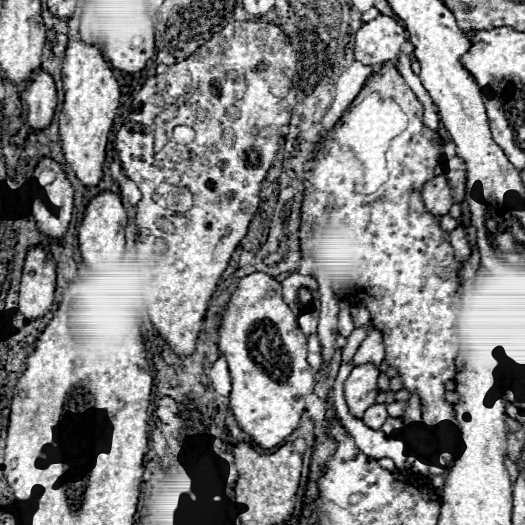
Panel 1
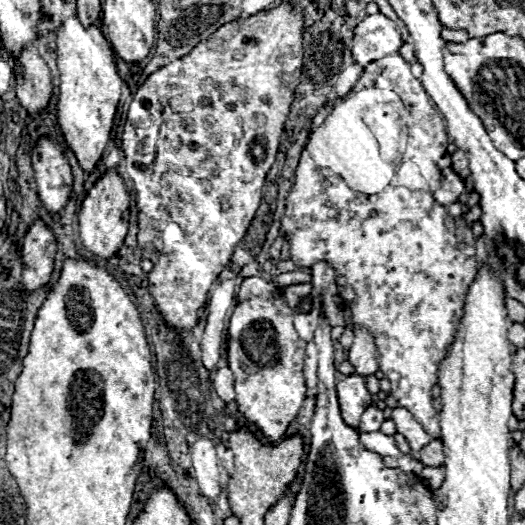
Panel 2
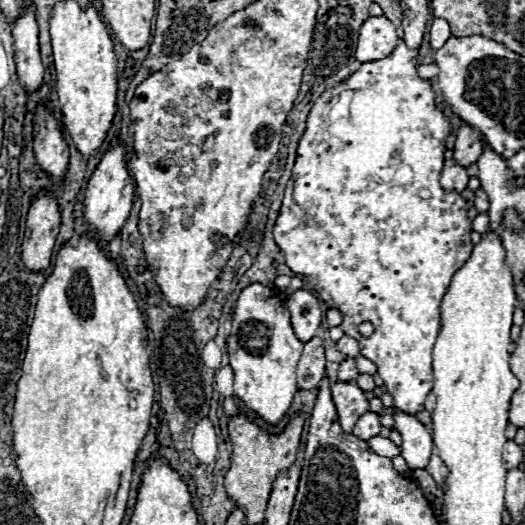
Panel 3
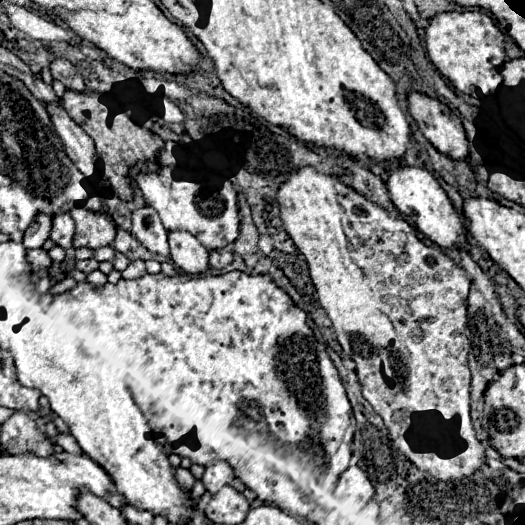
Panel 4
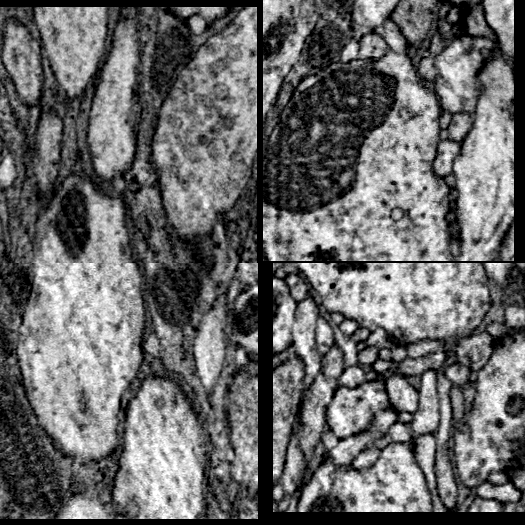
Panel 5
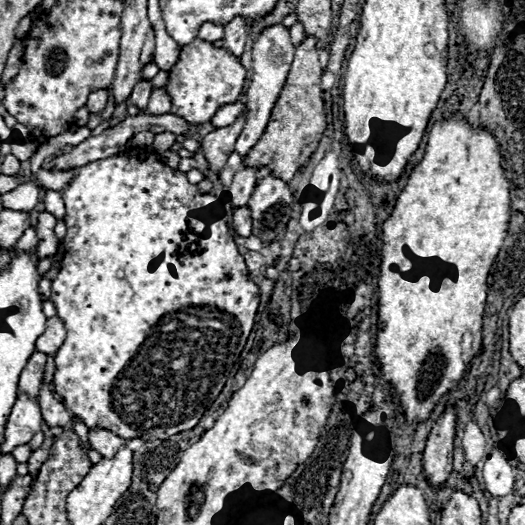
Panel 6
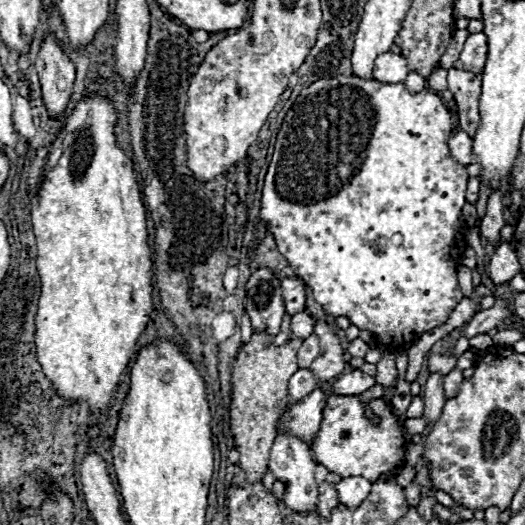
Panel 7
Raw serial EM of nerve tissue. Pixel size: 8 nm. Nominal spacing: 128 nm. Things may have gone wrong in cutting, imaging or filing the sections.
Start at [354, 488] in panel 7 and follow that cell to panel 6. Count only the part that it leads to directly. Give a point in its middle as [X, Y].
[212, 31]

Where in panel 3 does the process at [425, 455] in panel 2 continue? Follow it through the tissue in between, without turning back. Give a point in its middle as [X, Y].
[437, 468]

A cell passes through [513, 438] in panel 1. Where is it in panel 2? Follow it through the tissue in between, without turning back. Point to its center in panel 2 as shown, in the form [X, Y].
[519, 464]

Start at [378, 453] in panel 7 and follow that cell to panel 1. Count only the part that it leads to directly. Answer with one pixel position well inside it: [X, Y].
[360, 391]

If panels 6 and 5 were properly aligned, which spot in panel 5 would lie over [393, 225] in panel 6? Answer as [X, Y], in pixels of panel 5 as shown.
[136, 315]

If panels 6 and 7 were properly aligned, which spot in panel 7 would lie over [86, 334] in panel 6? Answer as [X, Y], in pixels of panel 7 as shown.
[424, 161]

